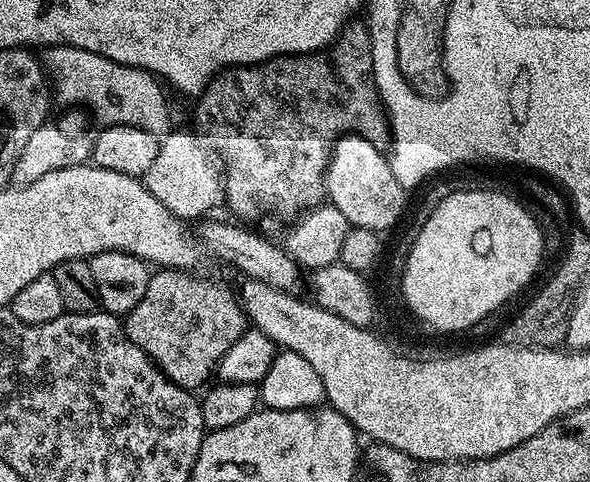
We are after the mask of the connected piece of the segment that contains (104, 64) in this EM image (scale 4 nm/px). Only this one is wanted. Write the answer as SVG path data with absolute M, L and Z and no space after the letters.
M67 44L48 47L46 52L45 68L53 81L53 92L58 99L60 96L67 104L84 104L103 126L137 126L160 138L172 131L171 108L163 93L164 85L151 72L118 64L99 52L71 48Z

